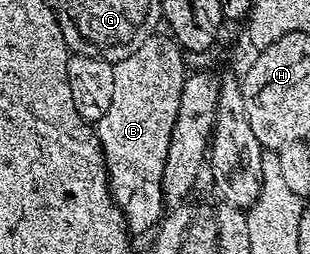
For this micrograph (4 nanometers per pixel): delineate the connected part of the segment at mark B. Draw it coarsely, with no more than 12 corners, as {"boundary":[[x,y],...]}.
{"boundary":[[172,37],[114,65],[95,123],[109,197],[134,235],[161,187],[187,73]]}

